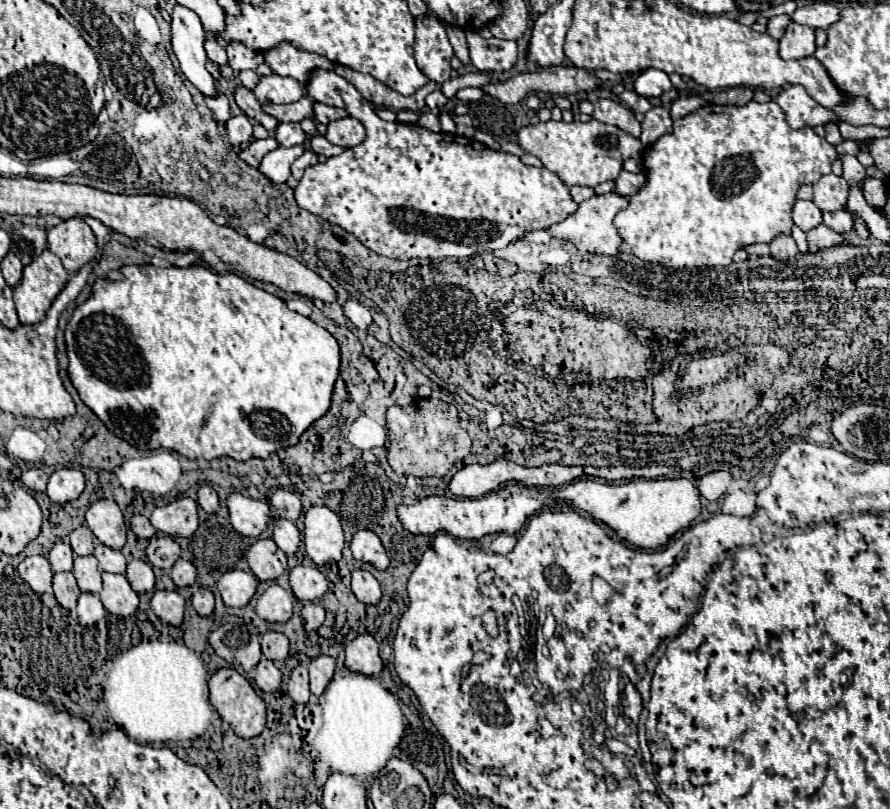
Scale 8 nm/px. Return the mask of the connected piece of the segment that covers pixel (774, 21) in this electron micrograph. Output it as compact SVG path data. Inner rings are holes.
M781 14L781 16L771 16L769 18L769 24L767 24L767 34L773 36L775 40L779 40L783 34L785 34L785 28L789 24L789 16L787 14Z

